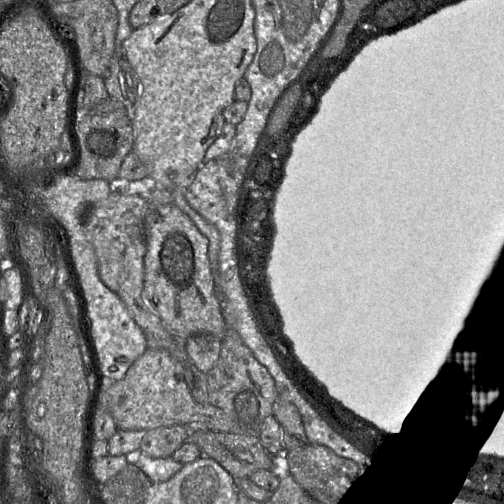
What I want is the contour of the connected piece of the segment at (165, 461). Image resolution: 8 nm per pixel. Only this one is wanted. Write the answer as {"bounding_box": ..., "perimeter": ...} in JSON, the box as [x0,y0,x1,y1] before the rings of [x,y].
{"bounding_box":[126,451,183,483],"perimeter":[[[136,451],[126,455],[128,464],[135,465],[142,470],[152,483],[161,483],[168,481],[183,465],[173,460],[172,457],[167,458],[151,458],[141,451]]]}

